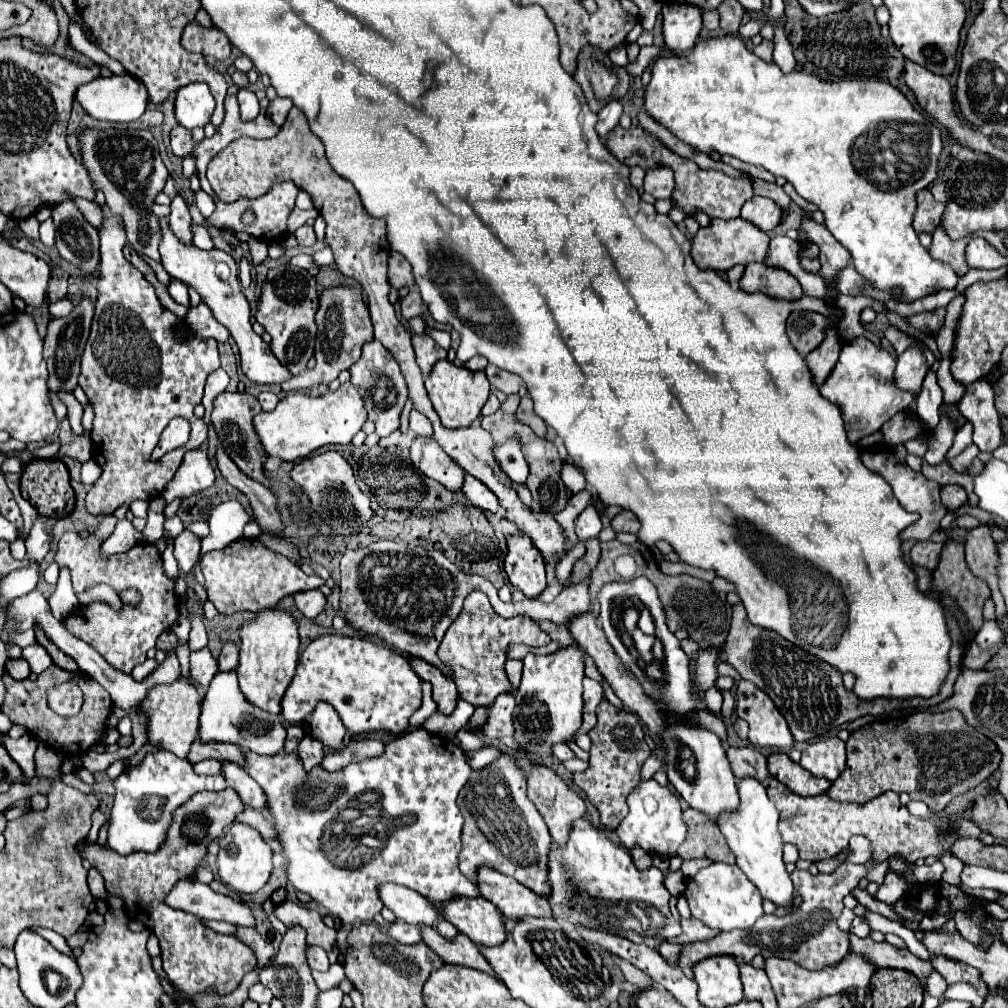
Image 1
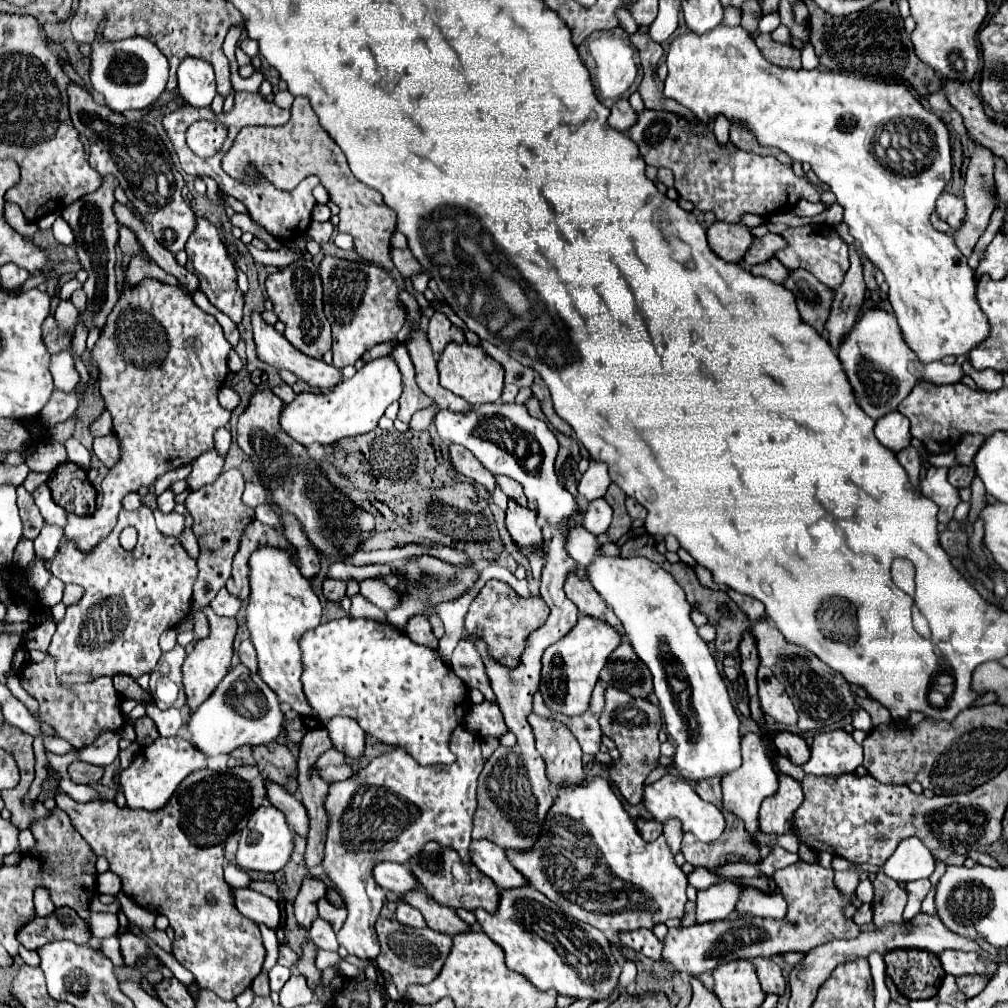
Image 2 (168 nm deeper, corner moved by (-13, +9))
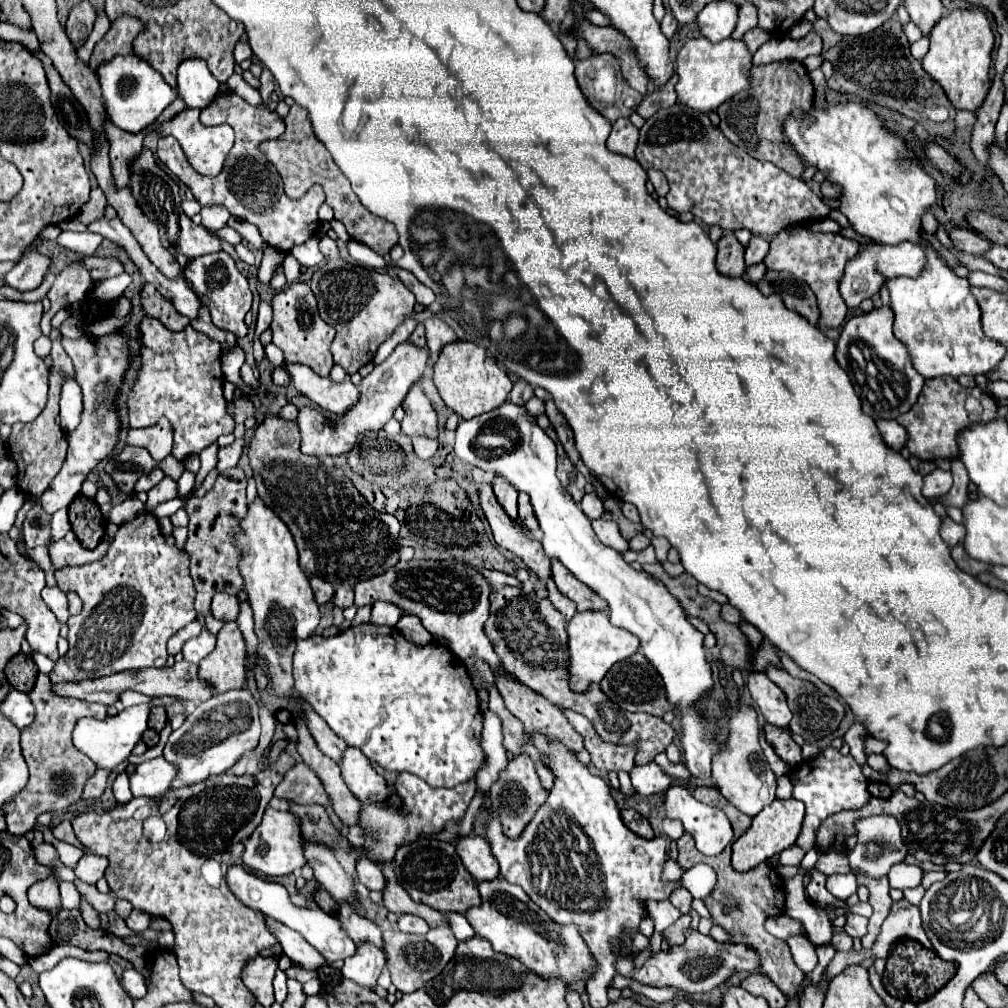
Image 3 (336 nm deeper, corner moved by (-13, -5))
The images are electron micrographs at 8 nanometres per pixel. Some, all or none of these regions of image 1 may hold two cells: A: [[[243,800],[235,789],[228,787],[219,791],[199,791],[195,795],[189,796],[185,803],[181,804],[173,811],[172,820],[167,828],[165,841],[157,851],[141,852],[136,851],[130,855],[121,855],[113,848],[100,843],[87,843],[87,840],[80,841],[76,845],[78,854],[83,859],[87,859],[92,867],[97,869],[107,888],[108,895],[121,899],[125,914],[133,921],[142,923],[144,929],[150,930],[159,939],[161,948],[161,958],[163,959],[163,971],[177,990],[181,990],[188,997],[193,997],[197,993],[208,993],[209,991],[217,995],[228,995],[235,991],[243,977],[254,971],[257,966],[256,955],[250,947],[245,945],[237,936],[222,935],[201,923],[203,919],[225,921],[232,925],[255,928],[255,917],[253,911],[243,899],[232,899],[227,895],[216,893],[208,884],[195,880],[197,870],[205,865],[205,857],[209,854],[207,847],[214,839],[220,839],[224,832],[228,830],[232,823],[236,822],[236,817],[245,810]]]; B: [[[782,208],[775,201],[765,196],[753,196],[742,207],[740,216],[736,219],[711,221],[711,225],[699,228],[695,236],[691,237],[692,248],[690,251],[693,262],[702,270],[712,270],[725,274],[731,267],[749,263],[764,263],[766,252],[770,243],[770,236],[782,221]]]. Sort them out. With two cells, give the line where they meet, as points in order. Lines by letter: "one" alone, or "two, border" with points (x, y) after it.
A: two, border (194, 879), (178, 881), (167, 894), (166, 901), (202, 919)
B: two, border (739, 216), (753, 225), (767, 234)

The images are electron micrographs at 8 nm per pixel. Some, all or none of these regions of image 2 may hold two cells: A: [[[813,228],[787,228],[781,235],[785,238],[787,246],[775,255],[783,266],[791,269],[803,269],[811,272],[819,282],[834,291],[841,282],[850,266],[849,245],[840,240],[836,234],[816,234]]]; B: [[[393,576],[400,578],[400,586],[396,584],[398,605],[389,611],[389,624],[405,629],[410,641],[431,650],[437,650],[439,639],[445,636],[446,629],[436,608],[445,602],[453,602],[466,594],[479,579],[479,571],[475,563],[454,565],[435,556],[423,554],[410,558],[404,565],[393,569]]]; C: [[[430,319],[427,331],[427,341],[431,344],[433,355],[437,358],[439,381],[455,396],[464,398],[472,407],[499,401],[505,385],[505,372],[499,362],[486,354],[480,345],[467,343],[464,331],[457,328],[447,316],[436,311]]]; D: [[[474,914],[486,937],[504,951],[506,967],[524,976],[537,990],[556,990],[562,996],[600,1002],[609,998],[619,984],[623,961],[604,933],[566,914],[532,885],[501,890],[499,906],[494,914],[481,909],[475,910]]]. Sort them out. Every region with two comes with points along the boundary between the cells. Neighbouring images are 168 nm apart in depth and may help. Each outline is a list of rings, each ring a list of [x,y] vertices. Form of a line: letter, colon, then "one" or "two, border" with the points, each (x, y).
A: one
B: two, border (405, 629), (406, 623), (415, 615), (420, 614), (427, 620), (432, 633), (438, 639)
C: two, border (464, 341), (461, 343), (452, 341), (441, 352), (438, 359)
D: one

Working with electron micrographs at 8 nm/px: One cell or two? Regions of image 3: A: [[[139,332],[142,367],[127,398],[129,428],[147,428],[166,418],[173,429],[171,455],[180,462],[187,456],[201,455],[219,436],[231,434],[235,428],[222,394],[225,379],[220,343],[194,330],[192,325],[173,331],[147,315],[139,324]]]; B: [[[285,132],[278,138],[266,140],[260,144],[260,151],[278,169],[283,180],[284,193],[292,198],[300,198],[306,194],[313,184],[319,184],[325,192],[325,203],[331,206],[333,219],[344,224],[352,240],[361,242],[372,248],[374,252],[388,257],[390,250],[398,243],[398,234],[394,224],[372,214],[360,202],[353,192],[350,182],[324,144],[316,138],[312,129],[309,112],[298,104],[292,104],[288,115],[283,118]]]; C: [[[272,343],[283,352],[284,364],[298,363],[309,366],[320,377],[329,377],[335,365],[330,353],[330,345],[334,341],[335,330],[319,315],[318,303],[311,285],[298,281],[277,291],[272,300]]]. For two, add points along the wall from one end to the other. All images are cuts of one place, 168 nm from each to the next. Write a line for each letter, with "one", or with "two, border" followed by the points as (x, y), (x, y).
A: one
B: one
C: one

